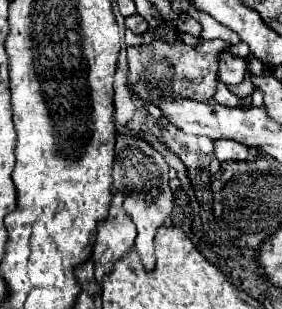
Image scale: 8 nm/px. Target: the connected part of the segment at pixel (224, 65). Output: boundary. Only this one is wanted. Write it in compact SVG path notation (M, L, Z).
M229 52L221 54L221 60L219 60L219 78L231 86L237 86L241 80L243 80L243 74L245 74L245 68L247 68L247 62L241 60L241 58L235 58L231 56Z

